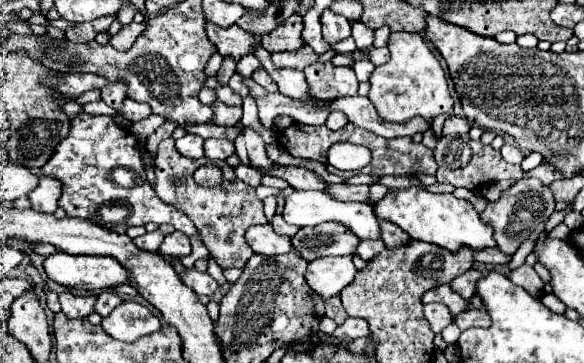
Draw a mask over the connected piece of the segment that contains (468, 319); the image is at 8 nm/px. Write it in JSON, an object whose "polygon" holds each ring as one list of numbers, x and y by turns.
{"polygon":[[475,295,471,301,469,301,469,309,459,313,457,319,455,319,457,327,461,331,465,329,471,329,471,327,489,327,491,325,491,317,487,315,487,309,483,307,483,301,479,295]]}

